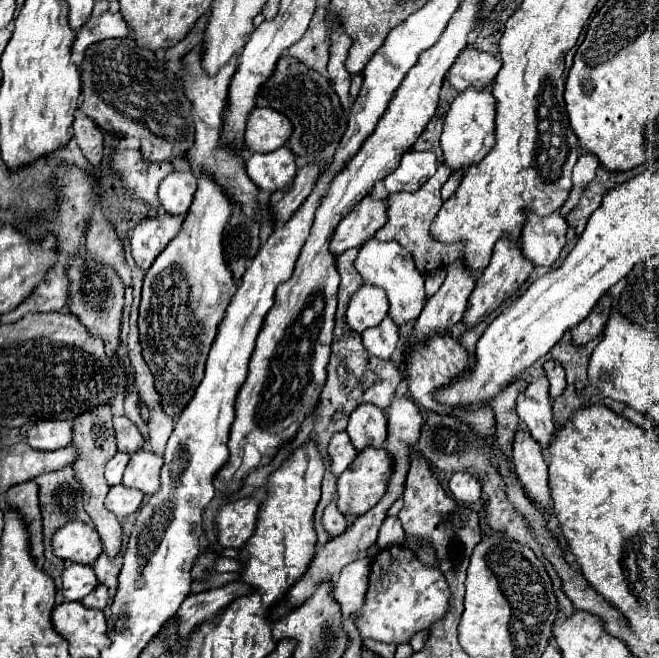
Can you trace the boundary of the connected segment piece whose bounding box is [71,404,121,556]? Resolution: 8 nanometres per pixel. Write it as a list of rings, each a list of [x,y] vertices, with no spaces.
[[[101,404],[97,408],[91,408],[87,412],[83,412],[81,416],[77,416],[77,420],[73,422],[73,440],[71,440],[71,446],[77,448],[77,464],[73,464],[73,472],[83,488],[83,504],[85,504],[85,512],[91,516],[101,540],[103,540],[103,546],[105,546],[105,552],[109,556],[117,556],[119,548],[121,548],[121,524],[119,520],[105,508],[103,500],[109,492],[109,484],[105,482],[103,478],[103,470],[105,470],[105,464],[117,454],[117,446],[115,446],[115,432],[113,432],[113,422],[111,422],[111,404]]]

